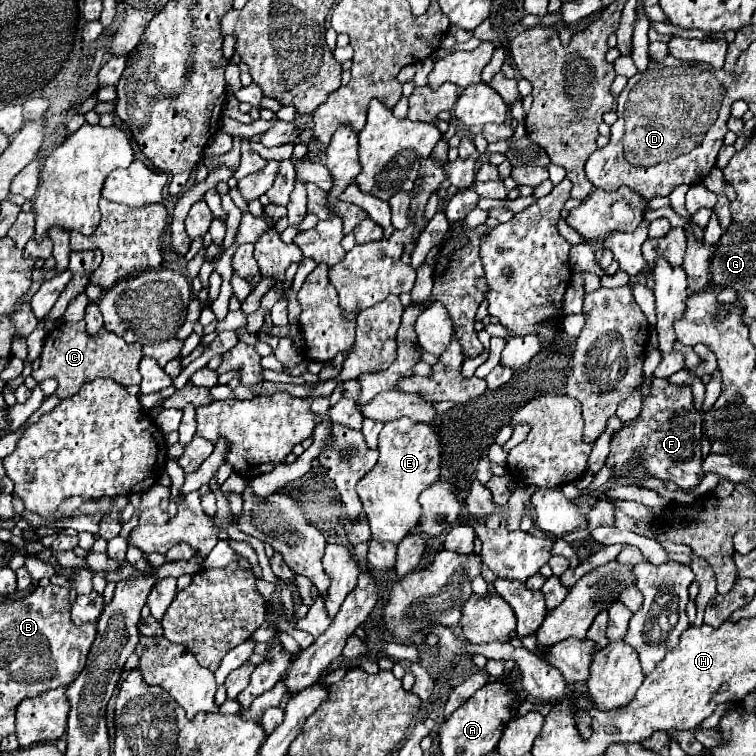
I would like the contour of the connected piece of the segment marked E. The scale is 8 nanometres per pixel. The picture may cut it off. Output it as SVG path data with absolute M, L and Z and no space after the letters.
M395 419L383 425L379 433L379 461L373 471L357 483L357 495L371 525L375 541L401 543L421 517L419 495L439 479L439 439L427 423L413 423L409 419Z

